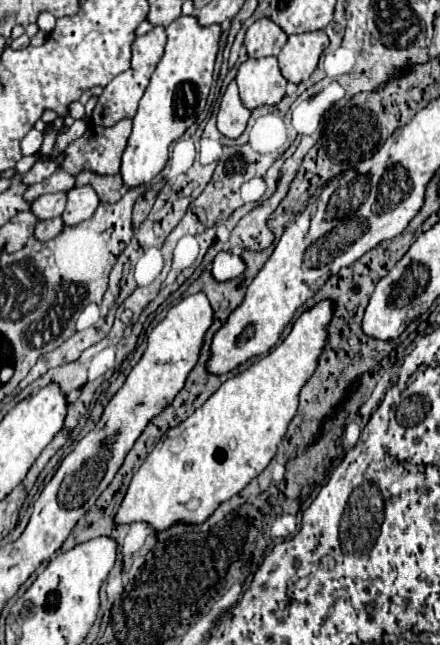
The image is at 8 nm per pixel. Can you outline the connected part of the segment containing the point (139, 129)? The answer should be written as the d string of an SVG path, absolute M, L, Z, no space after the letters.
M178 17L166 27L166 51L150 77L138 111L132 119L132 133L122 155L120 175L124 185L138 187L150 183L168 163L168 149L196 121L206 107L206 97L212 85L214 59L218 53L220 25L200 27L196 17Z

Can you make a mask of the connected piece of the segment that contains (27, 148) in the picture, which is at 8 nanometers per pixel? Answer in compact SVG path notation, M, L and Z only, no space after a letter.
M32 129L32 131L22 139L22 155L34 155L34 153L40 149L42 139L44 139L44 135L42 135L40 131Z

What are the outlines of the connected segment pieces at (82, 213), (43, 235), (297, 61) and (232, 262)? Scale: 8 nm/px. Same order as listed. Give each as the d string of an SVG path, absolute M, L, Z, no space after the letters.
M90 185L86 187L74 187L68 191L68 203L62 213L62 221L66 227L78 225L80 221L92 217L96 207L100 205L94 189Z
M60 217L48 219L48 221L38 221L34 227L34 237L38 241L48 241L48 239L54 239L62 229L64 229L64 225L62 225Z
M324 31L290 35L288 43L278 55L280 71L284 79L292 83L306 81L318 65L322 51L328 47L328 35Z
M218 253L212 263L212 273L214 273L216 281L238 277L242 271L244 271L244 261L240 259L240 255Z

